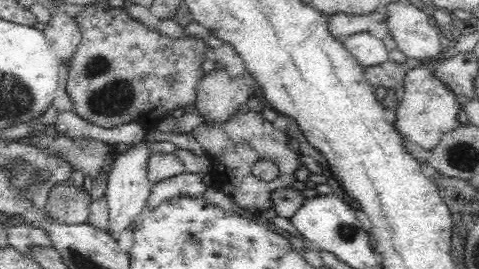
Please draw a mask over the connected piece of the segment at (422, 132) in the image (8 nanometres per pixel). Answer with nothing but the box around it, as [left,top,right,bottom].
[392,63,461,152]

